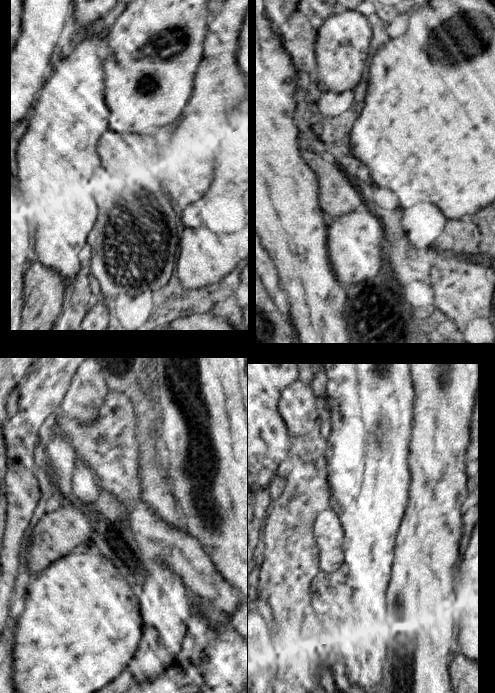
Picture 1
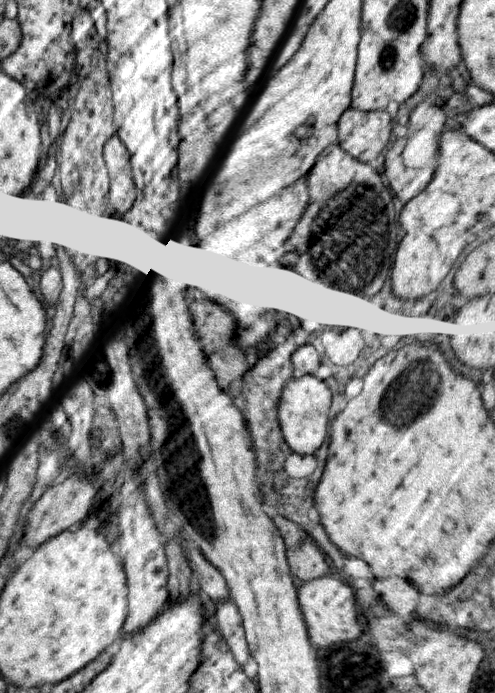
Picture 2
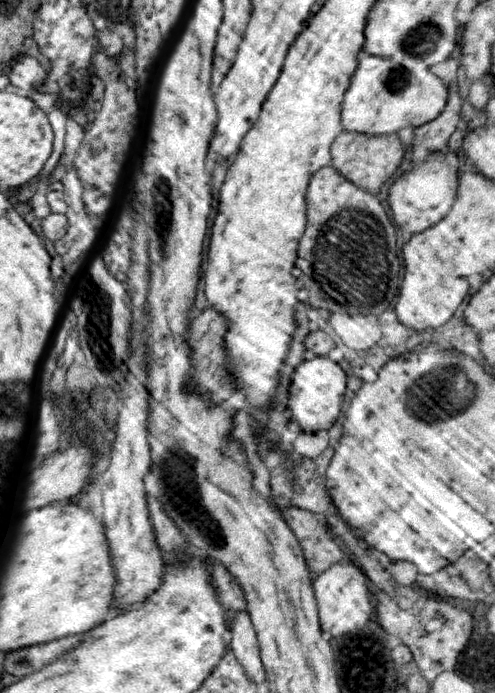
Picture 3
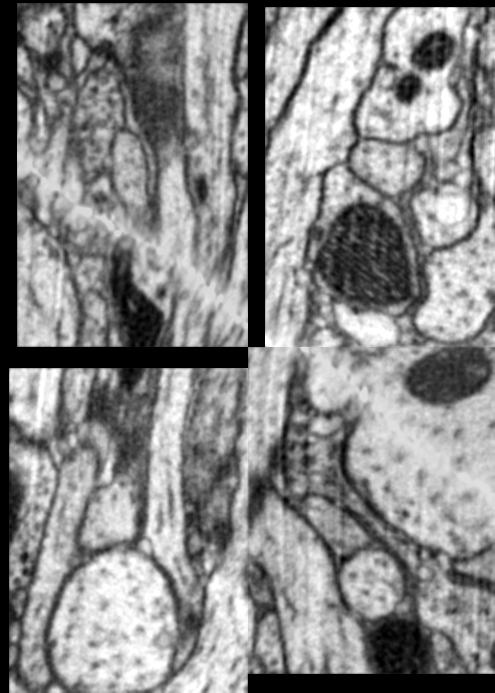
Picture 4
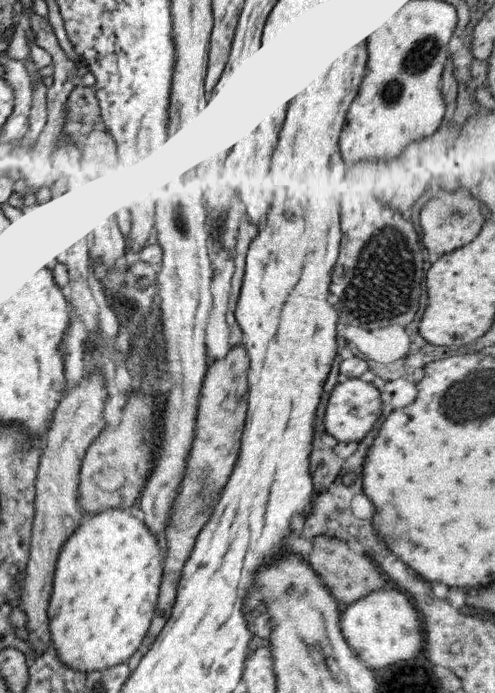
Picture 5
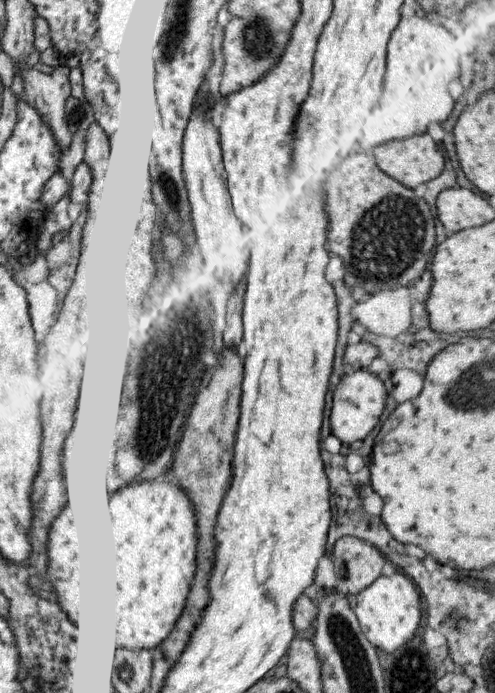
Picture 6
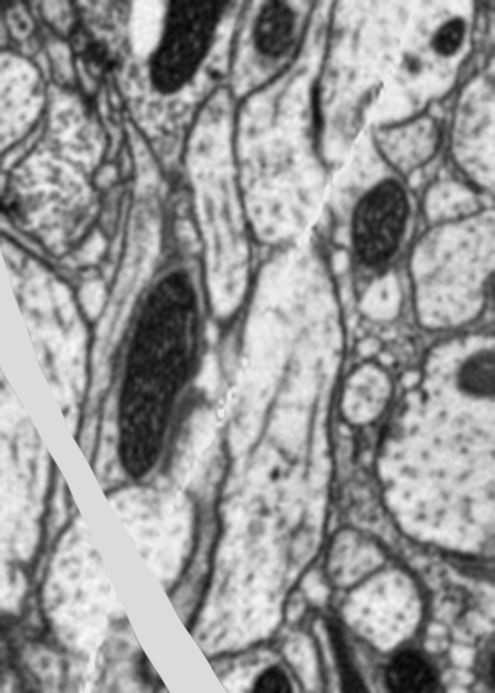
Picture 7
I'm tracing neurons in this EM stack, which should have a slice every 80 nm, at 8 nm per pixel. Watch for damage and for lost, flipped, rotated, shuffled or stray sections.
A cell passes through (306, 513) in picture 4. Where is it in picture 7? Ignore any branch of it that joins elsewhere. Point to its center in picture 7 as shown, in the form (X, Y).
(350, 556)

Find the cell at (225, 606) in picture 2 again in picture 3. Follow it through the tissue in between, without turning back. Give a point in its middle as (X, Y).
(243, 641)

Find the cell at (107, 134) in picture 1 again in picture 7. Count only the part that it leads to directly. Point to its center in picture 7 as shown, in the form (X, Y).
(403, 148)

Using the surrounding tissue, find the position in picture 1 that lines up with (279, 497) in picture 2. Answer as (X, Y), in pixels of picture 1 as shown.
(319, 138)

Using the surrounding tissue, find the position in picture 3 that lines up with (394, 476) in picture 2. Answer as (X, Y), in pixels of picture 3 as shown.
(411, 465)

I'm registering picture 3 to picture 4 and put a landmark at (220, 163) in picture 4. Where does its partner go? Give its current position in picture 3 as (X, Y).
(187, 172)

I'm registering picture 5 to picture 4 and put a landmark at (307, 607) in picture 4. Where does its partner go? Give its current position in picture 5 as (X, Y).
(304, 644)

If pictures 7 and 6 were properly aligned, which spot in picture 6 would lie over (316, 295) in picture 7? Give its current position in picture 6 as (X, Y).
(308, 301)

